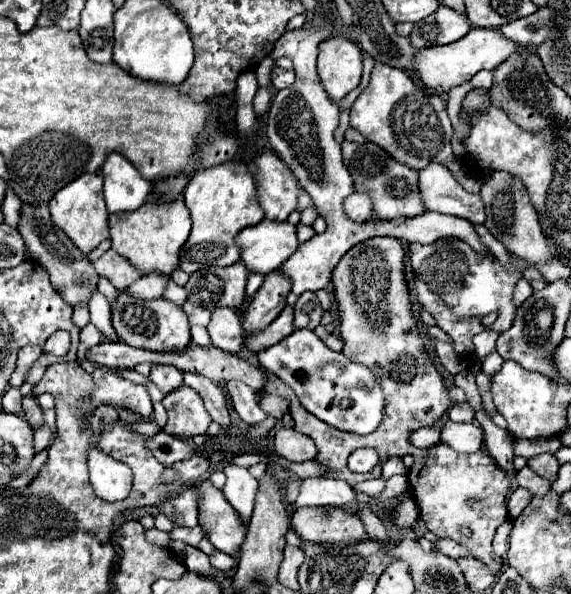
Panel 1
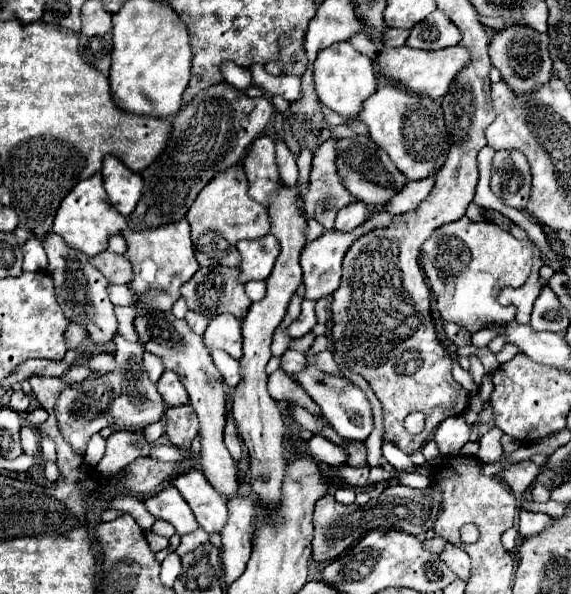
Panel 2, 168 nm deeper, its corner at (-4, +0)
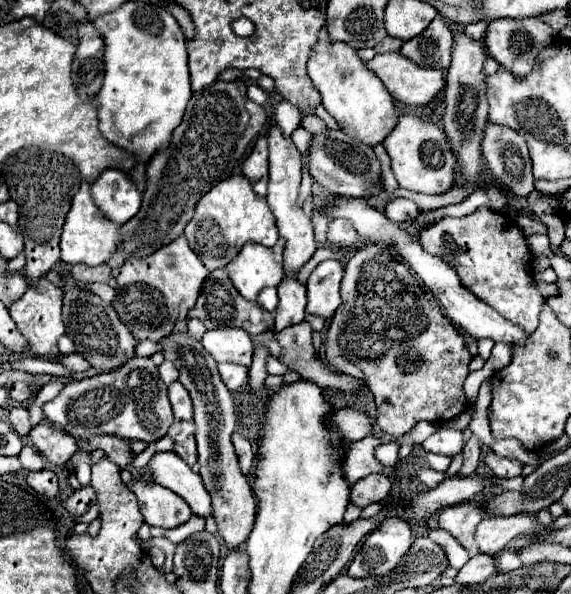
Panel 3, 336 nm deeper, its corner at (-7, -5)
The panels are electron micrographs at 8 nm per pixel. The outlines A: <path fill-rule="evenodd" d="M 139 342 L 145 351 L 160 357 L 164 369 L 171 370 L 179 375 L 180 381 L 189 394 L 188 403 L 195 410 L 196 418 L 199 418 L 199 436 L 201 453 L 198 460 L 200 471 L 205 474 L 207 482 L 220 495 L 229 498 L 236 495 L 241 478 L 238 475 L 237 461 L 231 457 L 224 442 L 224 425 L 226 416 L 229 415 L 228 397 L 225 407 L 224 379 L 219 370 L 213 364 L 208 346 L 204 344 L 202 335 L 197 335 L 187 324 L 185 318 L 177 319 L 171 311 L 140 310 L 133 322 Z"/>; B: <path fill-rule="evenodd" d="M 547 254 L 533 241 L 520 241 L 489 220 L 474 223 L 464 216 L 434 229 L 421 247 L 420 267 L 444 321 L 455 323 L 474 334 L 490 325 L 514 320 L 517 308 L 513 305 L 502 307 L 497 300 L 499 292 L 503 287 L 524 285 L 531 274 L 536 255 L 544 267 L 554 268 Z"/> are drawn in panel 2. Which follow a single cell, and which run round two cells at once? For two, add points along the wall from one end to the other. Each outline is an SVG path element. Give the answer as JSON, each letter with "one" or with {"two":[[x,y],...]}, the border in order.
{"A":"one","B":"one"}

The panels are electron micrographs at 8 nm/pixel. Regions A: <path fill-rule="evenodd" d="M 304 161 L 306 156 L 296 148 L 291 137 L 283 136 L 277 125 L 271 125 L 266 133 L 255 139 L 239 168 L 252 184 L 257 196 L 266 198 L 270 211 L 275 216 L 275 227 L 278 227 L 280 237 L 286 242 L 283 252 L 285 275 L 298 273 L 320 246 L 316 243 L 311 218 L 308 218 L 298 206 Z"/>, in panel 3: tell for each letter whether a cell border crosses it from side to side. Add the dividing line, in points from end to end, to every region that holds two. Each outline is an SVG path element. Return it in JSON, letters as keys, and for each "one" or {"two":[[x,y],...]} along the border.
{"A":{"two":[[265,133],[268,148],[268,181],[265,197]]}}

